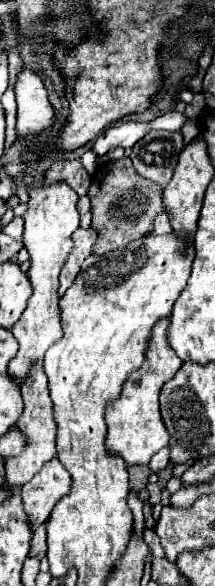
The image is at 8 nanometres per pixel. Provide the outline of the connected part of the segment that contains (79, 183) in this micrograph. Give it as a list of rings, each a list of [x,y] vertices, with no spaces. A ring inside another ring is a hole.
[[[79,159],[53,161],[45,179],[47,179],[47,183],[59,183],[59,181],[67,183],[79,197],[87,195],[87,189],[91,185],[91,175],[83,169]]]

